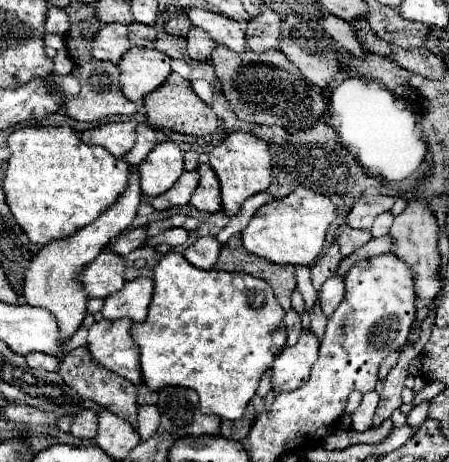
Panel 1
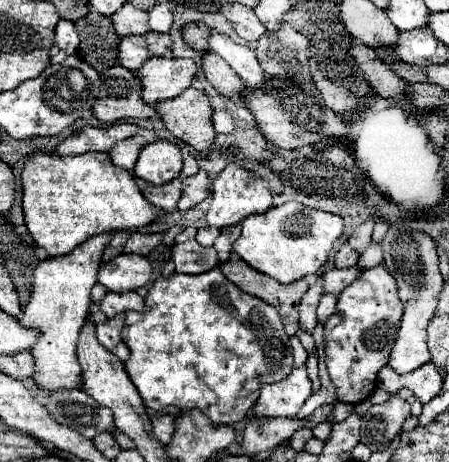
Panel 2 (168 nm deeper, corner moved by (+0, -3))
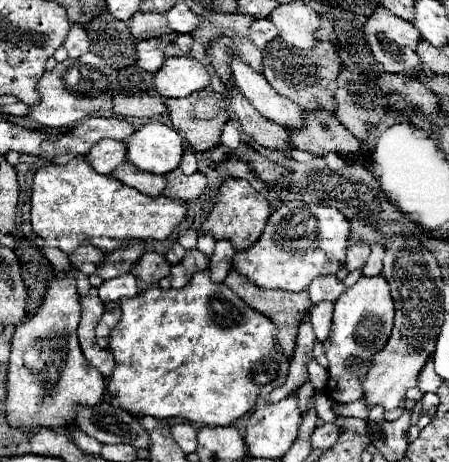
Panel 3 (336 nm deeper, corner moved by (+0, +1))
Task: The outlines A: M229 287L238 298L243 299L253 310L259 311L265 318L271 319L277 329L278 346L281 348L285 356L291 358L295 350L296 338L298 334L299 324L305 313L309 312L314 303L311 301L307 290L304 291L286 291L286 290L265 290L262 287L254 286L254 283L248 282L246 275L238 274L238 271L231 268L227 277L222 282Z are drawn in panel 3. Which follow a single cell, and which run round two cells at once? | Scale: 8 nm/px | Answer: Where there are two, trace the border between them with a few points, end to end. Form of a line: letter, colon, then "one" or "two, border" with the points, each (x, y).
A: one

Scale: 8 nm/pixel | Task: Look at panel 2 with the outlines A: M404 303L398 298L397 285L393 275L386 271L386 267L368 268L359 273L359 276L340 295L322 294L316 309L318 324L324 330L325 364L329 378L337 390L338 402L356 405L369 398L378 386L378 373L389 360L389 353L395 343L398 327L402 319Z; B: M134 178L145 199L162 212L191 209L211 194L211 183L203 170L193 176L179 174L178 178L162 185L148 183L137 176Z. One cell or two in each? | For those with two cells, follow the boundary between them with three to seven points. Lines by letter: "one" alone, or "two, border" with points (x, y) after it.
A: two, border (338, 296), (334, 310), (322, 324)
B: two, border (178, 177), (181, 193), (176, 202), (177, 209)

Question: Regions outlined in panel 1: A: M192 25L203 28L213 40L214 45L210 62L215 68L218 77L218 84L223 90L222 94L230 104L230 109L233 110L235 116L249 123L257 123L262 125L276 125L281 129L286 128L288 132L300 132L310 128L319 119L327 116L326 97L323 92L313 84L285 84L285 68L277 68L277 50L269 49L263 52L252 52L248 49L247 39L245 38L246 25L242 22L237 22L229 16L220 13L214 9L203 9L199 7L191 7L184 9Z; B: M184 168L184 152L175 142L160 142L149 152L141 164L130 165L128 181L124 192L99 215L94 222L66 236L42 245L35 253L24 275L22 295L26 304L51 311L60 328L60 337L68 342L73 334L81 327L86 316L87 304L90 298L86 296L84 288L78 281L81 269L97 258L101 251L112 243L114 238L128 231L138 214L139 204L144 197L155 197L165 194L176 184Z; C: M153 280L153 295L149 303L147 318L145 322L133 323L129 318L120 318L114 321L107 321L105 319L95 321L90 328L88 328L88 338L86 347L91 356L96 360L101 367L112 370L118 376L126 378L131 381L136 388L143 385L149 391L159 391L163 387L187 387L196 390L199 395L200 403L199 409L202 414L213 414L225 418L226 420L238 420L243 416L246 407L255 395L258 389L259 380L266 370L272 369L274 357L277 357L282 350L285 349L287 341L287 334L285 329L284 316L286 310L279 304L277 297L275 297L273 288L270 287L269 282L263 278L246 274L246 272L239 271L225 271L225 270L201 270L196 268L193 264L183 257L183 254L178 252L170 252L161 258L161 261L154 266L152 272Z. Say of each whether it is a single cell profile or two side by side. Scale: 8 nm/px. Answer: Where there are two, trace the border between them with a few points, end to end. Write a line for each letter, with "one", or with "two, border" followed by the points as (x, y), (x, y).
A: two, border (216, 43), (222, 43), (237, 52), (248, 49)
B: two, border (138, 165), (137, 173), (140, 178), (139, 184), (143, 197)
C: two, border (134, 323), (130, 328), (130, 335), (139, 351), (139, 367), (144, 383)

